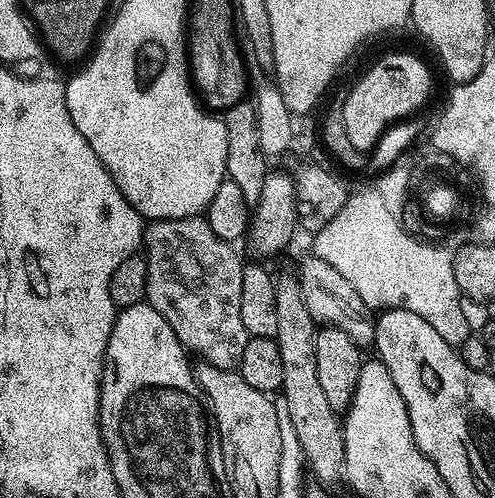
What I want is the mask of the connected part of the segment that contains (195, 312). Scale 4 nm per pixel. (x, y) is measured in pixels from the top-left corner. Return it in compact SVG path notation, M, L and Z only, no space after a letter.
M205 216L185 217L184 219L172 219L171 221L150 221L144 229L144 256L146 258L146 266L148 267L148 287L146 288L146 301L156 311L160 311L160 315L164 315L164 319L168 323L168 327L172 327L172 331L176 335L176 339L180 339L182 348L191 354L199 353L201 360L207 365L215 365L221 369L234 369L238 365L241 356L244 353L245 344L250 339L250 334L246 332L244 327L244 318L240 315L240 287L244 283L244 275L242 267L243 258L238 258L238 253L233 244L224 239L220 239L212 232L212 227L208 227Z

